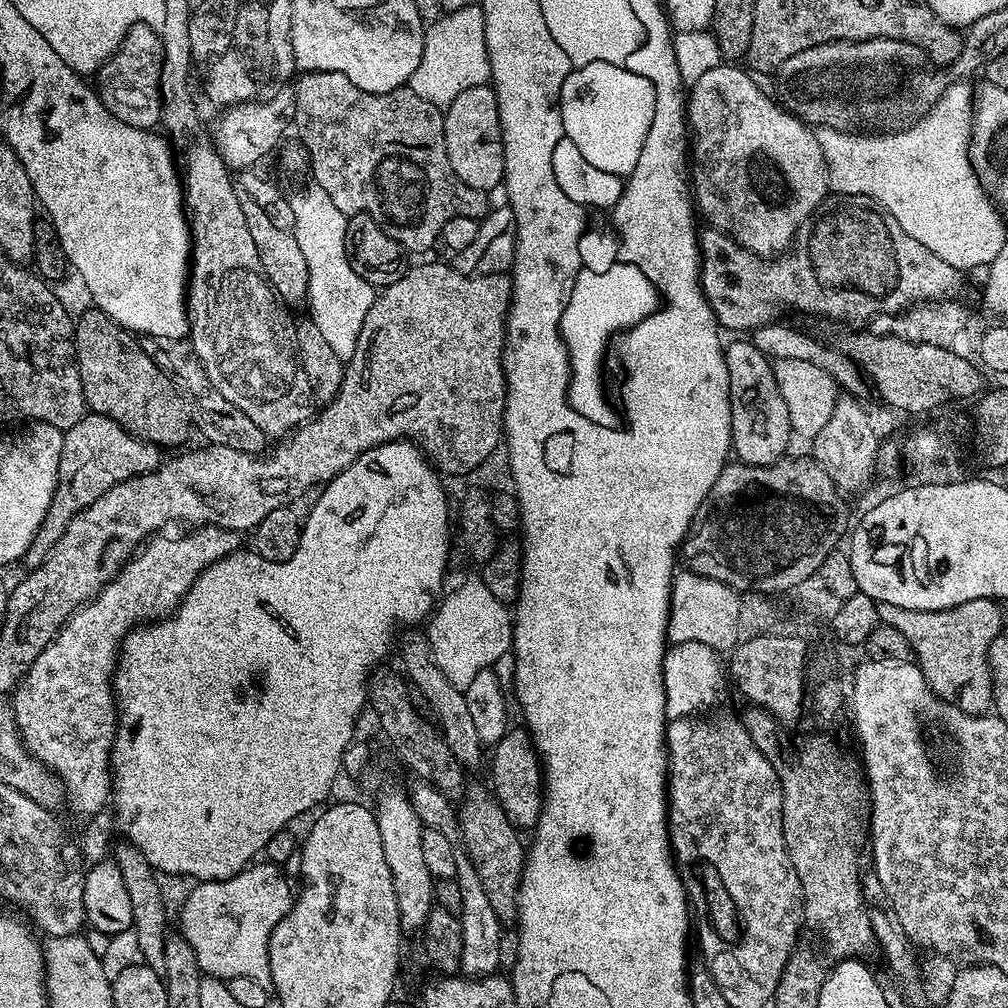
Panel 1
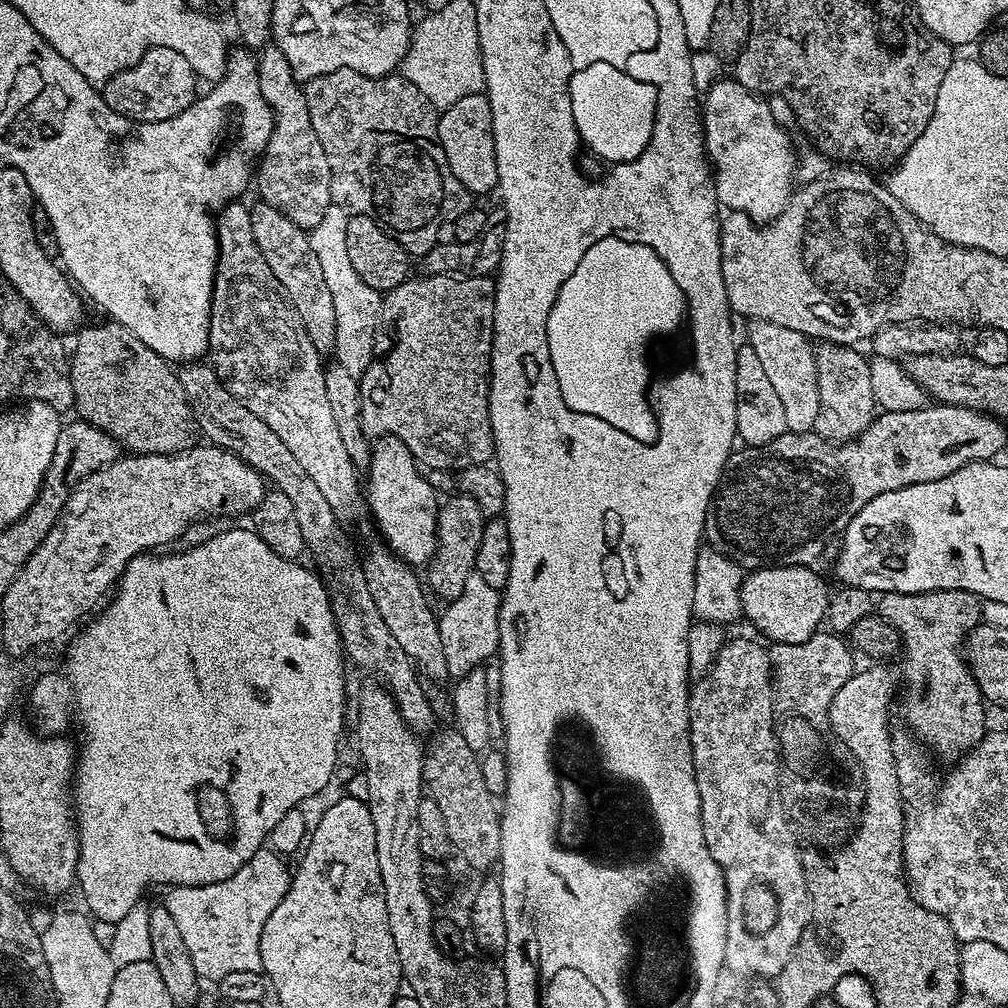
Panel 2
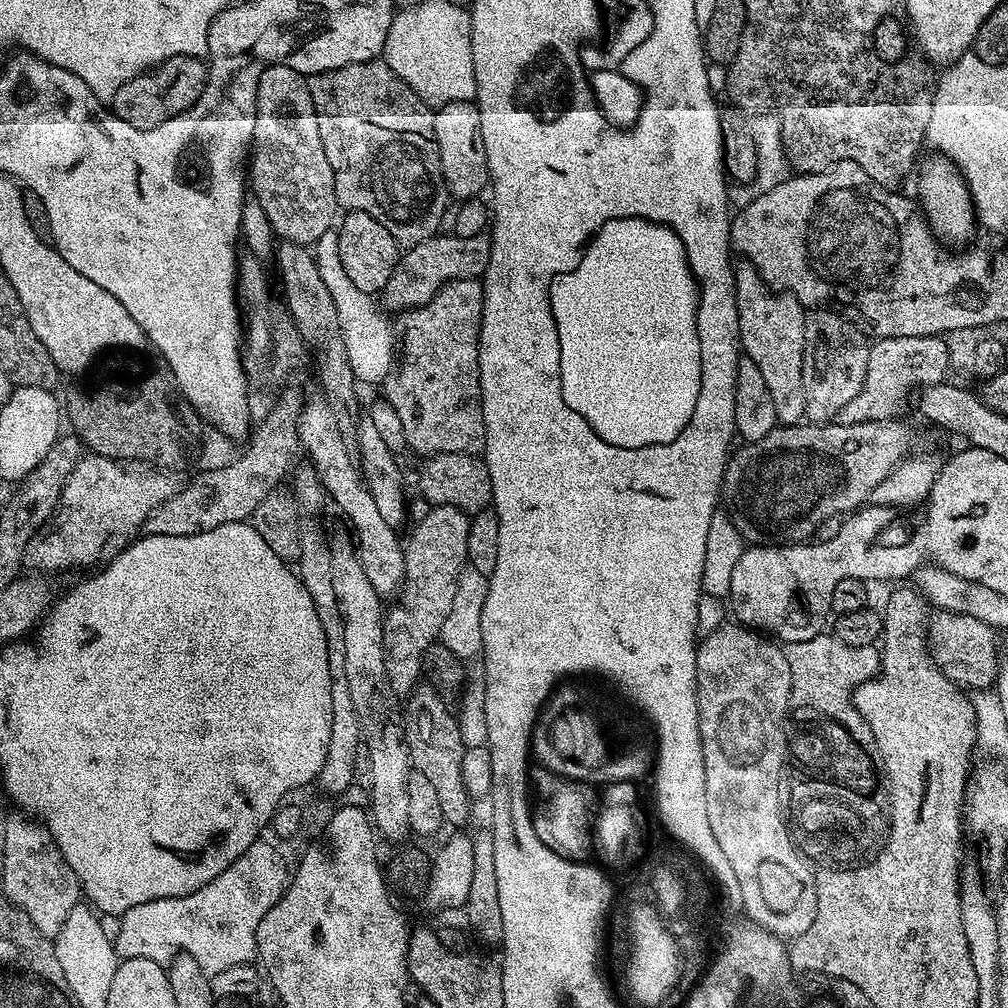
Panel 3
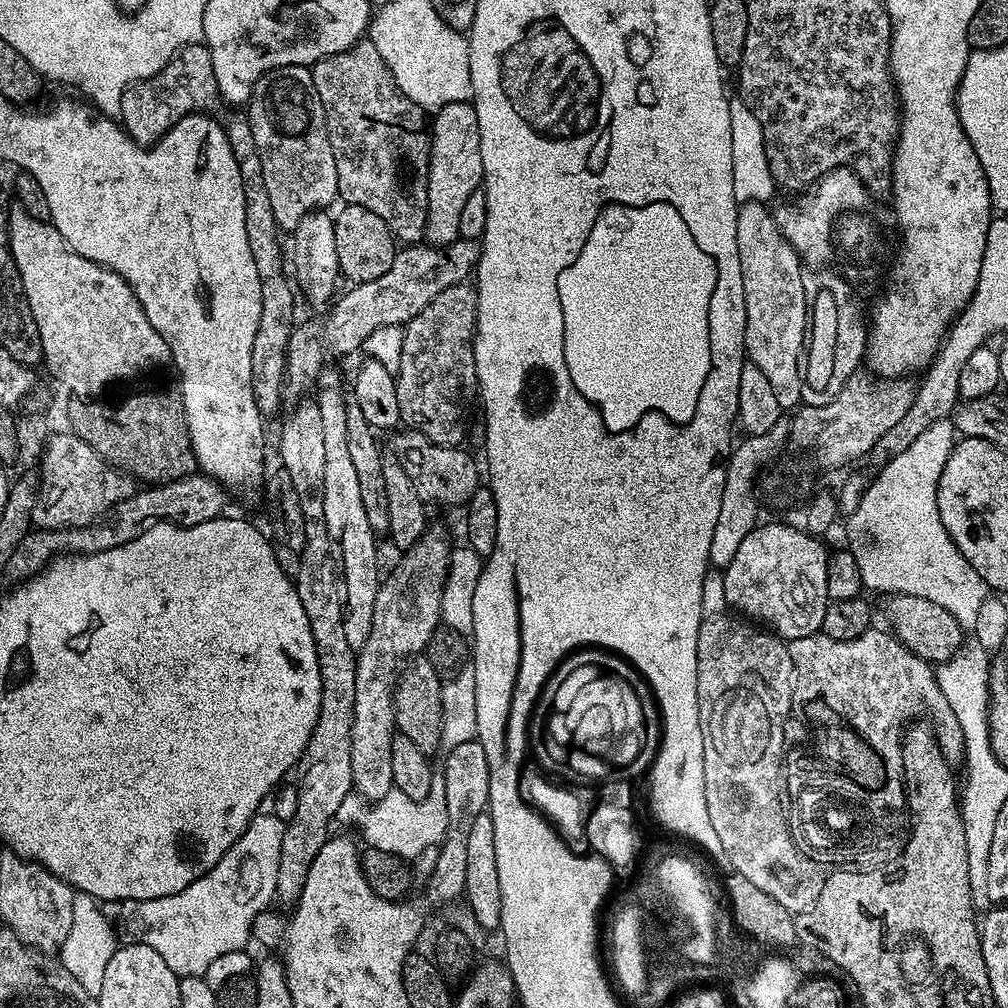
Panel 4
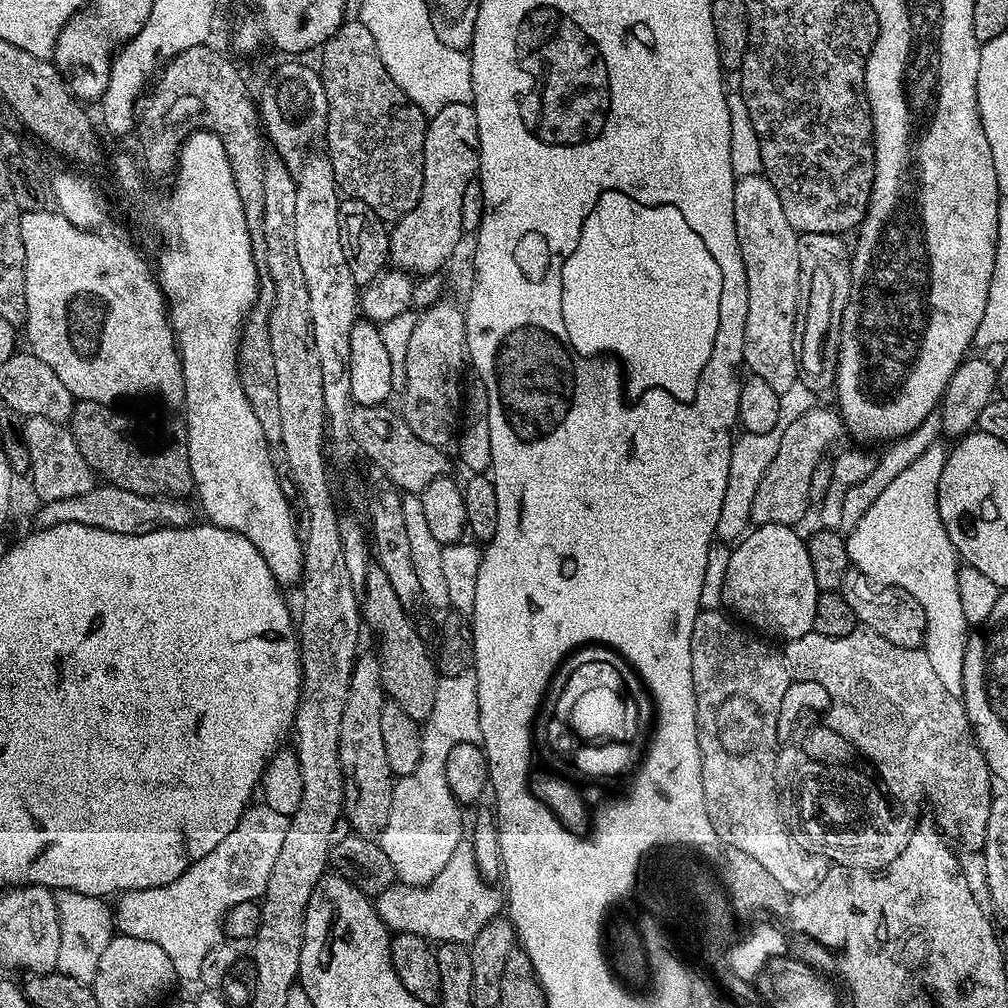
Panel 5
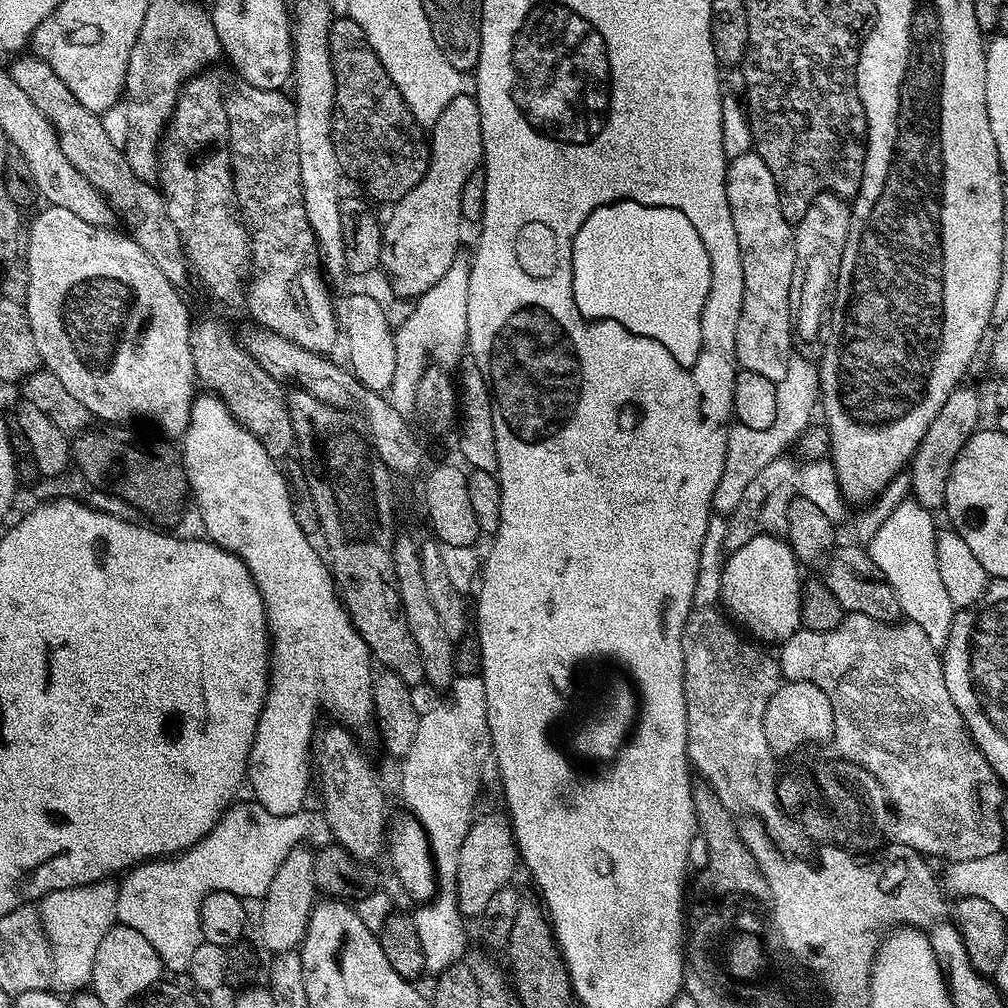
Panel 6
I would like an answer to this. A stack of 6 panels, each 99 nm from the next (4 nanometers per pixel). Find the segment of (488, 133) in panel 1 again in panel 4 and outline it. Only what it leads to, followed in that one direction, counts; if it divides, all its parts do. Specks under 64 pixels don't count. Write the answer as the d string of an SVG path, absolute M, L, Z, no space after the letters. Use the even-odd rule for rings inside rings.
M450 102L446 106L435 109L436 121L430 124L430 174L428 175L428 213L423 239L432 246L447 246L453 244L460 235L458 221L462 215L464 204L470 199L470 194L481 191L484 183L482 170L482 150L478 134L478 114L476 107L470 102Z

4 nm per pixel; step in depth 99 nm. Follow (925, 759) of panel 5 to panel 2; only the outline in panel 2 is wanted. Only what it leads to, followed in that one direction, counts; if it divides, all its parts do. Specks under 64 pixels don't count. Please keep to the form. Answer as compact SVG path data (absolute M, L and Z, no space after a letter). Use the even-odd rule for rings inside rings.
M820 630L806 642L771 645L772 670L780 676L780 696L787 708L803 712L806 716L821 717L832 699L832 693L836 688L842 688L844 678L854 672L853 653L849 645L840 640L843 639L839 635Z

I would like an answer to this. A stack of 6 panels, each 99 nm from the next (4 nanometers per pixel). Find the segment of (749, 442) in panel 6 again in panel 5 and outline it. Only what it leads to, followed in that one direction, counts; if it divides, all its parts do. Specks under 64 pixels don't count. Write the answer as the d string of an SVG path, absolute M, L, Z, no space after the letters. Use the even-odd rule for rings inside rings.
M797 382L790 386L790 390L780 393L780 409L778 410L778 426L770 430L770 434L750 434L744 432L735 437L732 453L730 454L730 478L726 478L726 498L722 498L722 514L716 527L716 535L722 541L732 540L736 542L749 531L752 524L751 503L758 491L759 483L765 474L770 462L778 453L778 446L782 434L802 414L806 414L810 409L817 407L817 393L812 392L805 384Z

